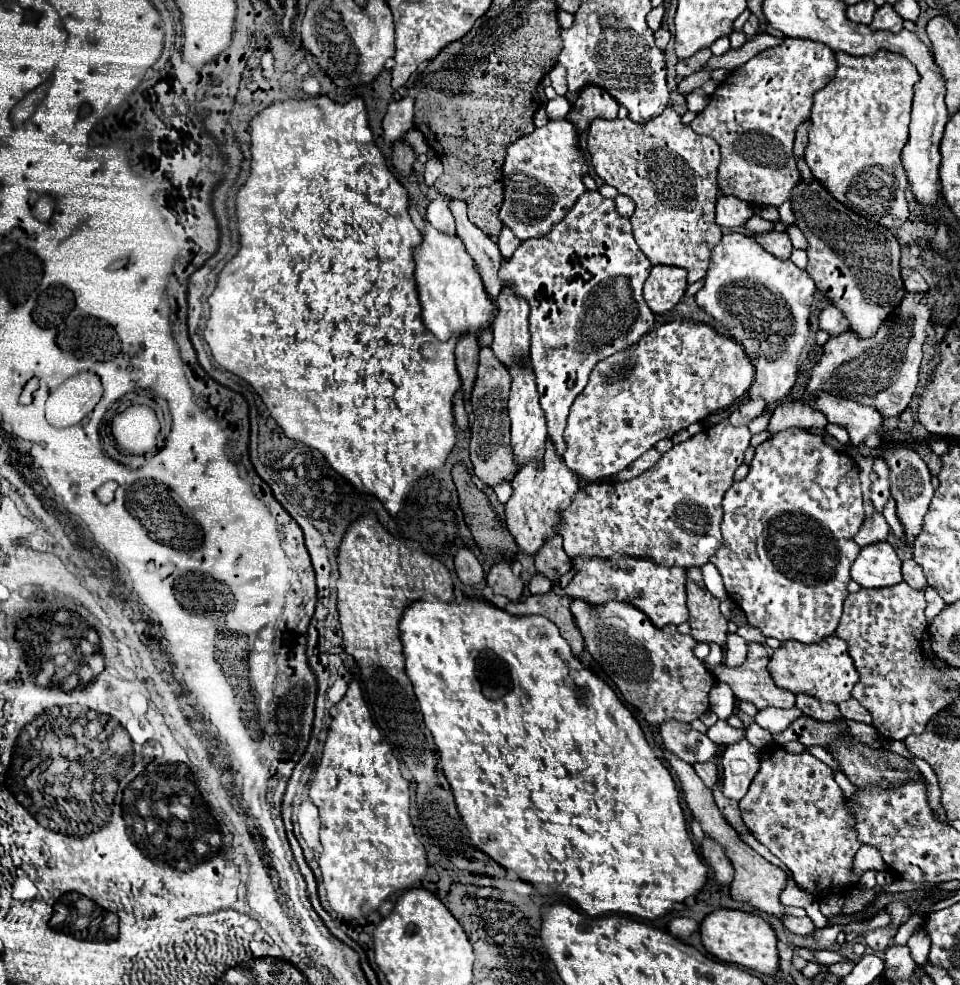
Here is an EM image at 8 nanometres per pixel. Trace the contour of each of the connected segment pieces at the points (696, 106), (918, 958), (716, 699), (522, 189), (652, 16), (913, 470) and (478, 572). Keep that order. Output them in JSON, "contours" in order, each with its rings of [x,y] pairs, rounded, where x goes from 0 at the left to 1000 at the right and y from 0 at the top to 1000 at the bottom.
{"contours":[[[[727,89],[721,94],[715,96],[714,101],[717,112],[724,114],[725,116],[733,112],[738,105],[738,97],[735,99],[735,95],[730,89]]],[[[957,942],[945,956],[945,960],[949,962],[949,973],[961,981],[966,977],[966,966],[968,966],[968,954],[966,954],[966,948],[961,946],[961,942]]],[[[747,692],[745,698],[741,701],[741,721],[751,729],[757,731],[766,723],[766,707],[761,698],[753,692]]],[[[593,122],[576,124],[557,130],[528,148],[528,160],[524,166],[524,209],[520,221],[534,234],[541,244],[564,242],[578,227],[582,227],[591,215],[599,209],[599,203],[611,195],[607,179],[614,175],[614,162],[603,148],[603,136]]],[[[684,6],[684,8],[680,8],[680,10],[674,14],[674,24],[676,24],[676,28],[678,28],[680,32],[689,28],[691,14],[693,14],[693,8],[691,8],[691,6]]],[[[934,455],[934,457],[922,457],[920,465],[924,467],[928,475],[928,502],[934,510],[934,522],[943,534],[945,550],[951,550],[951,544],[957,542],[957,536],[961,532],[961,524],[968,518],[970,506],[972,506],[972,493],[970,493],[970,481],[966,471],[959,467],[959,463],[953,457],[947,455]]],[[[478,556],[474,562],[474,579],[482,593],[501,593],[505,589],[503,575],[491,556]]]]}

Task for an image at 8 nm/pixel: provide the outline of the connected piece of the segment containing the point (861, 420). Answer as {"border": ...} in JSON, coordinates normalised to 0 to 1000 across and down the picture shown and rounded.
{"border":[[[857,398],[851,402],[849,410],[851,416],[857,418],[866,430],[878,432],[884,439],[886,451],[891,453],[899,453],[901,445],[911,441],[920,430],[920,422],[916,422],[911,414],[899,412],[891,406],[872,404]]]}

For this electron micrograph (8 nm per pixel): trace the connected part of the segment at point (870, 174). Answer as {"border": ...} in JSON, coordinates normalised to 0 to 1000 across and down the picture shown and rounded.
{"border":[[[914,51],[909,57],[886,57],[872,53],[872,75],[855,91],[847,95],[845,132],[839,150],[839,162],[847,179],[864,191],[864,195],[889,215],[903,219],[924,231],[936,231],[936,225],[945,223],[945,179],[939,169],[939,152],[945,146],[949,106],[953,97],[953,85],[957,73],[936,55],[926,51]]]}

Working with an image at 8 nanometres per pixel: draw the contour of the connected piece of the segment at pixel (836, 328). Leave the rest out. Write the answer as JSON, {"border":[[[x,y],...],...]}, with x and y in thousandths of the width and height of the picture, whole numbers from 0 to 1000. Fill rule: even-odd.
{"border":[[[861,311],[861,313],[855,317],[853,333],[859,335],[859,337],[868,343],[868,341],[874,341],[874,339],[882,337],[882,335],[884,335],[884,329],[882,329],[880,321],[878,321],[870,311]]]}

